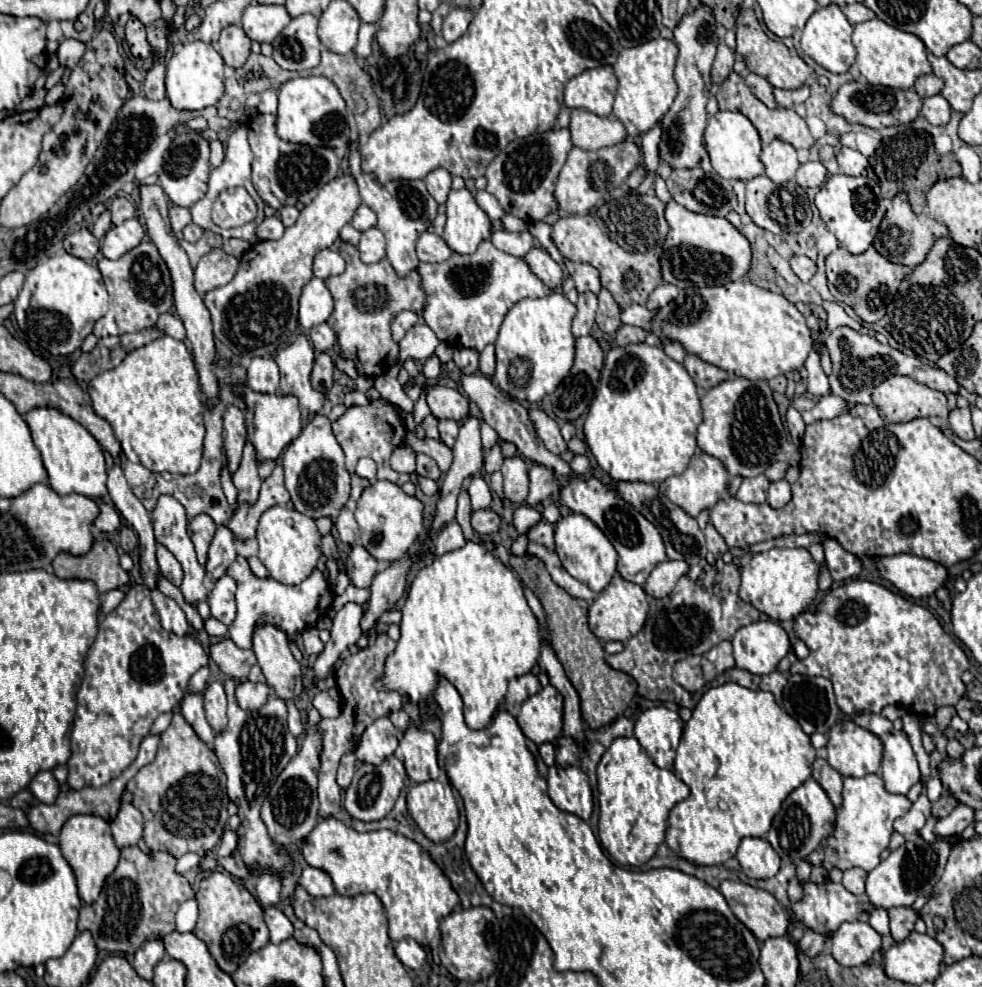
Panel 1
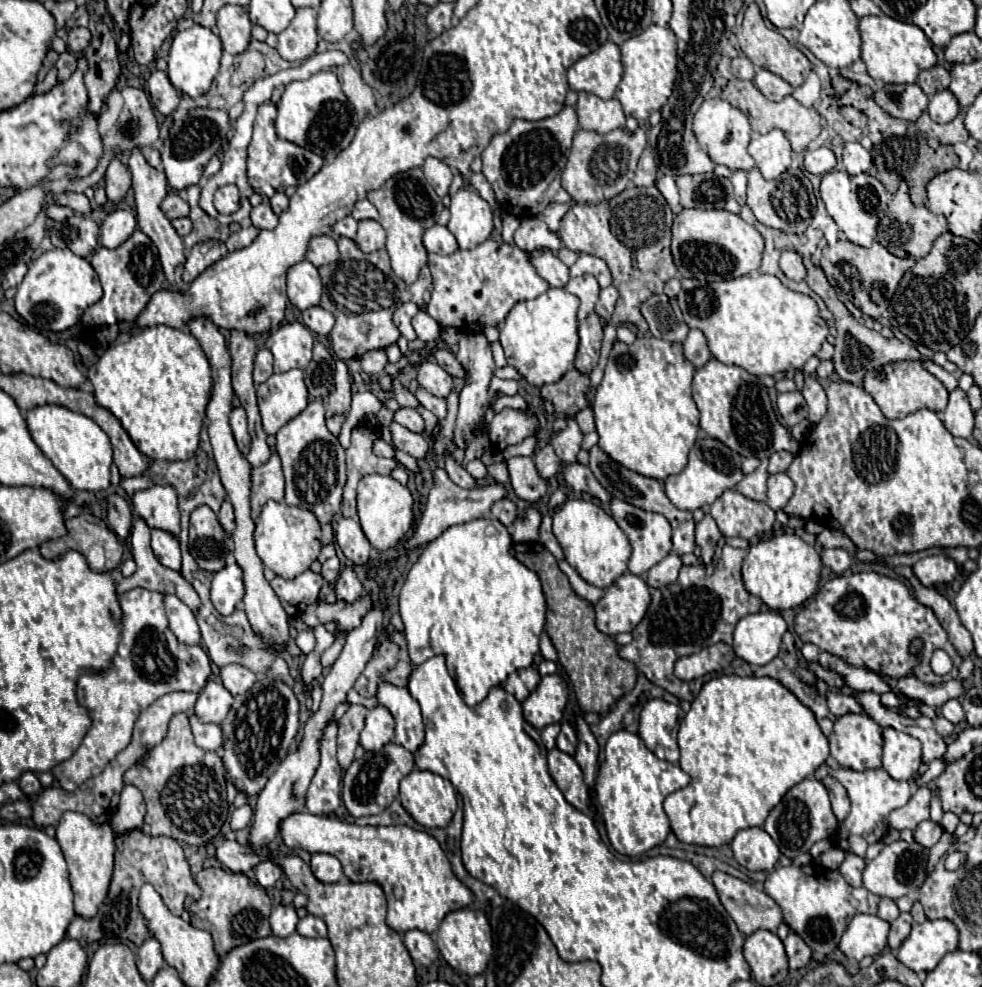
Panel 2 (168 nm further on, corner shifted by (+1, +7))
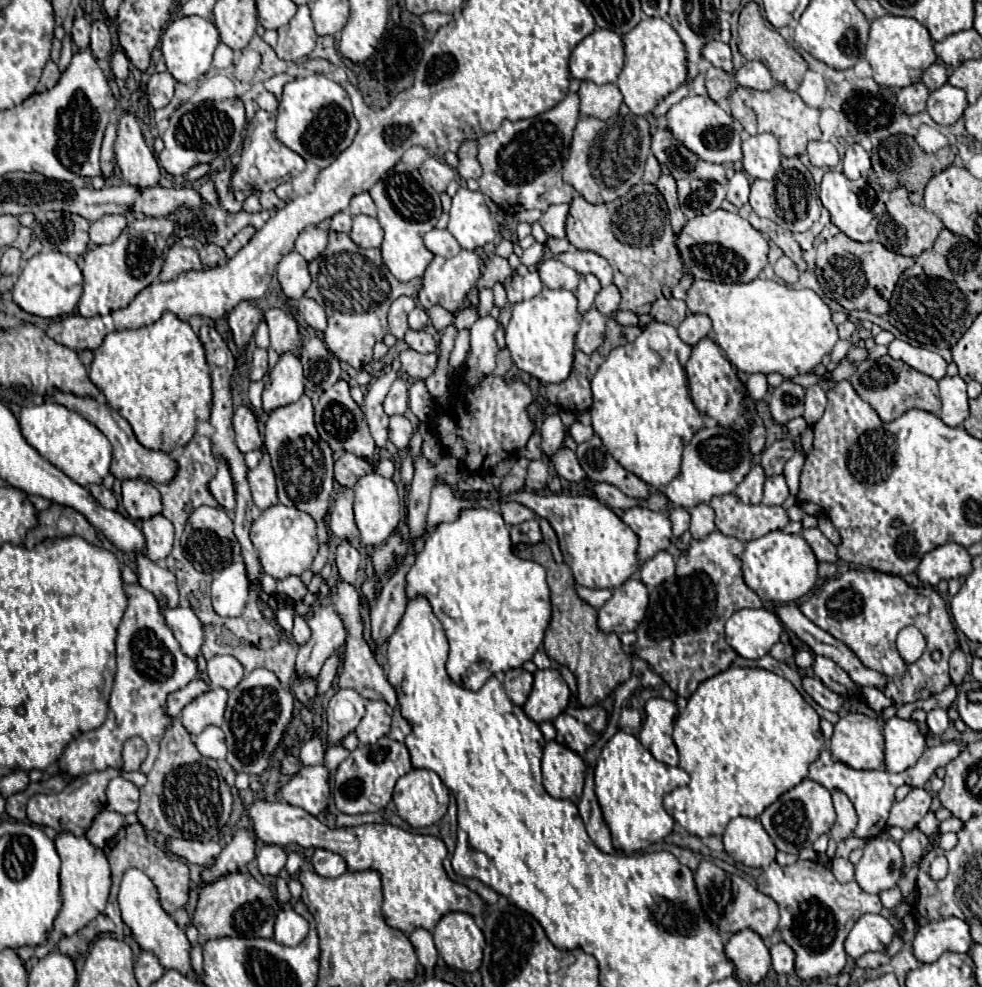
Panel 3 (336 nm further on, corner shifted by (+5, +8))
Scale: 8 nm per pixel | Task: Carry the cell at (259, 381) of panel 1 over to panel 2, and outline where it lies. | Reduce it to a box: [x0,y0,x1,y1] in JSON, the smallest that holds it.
[254,348,274,384]

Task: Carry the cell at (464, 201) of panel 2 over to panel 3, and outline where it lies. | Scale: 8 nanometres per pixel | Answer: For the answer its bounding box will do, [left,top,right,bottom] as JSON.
[448,187,496,249]

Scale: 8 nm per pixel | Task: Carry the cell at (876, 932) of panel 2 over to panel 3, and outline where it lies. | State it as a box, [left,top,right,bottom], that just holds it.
[846,913,896,959]

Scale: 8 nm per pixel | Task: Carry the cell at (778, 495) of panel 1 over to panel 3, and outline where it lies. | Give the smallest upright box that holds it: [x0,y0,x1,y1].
[762,475,790,505]

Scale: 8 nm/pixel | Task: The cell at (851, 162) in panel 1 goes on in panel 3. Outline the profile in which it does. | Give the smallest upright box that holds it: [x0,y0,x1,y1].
[844,143,870,179]

